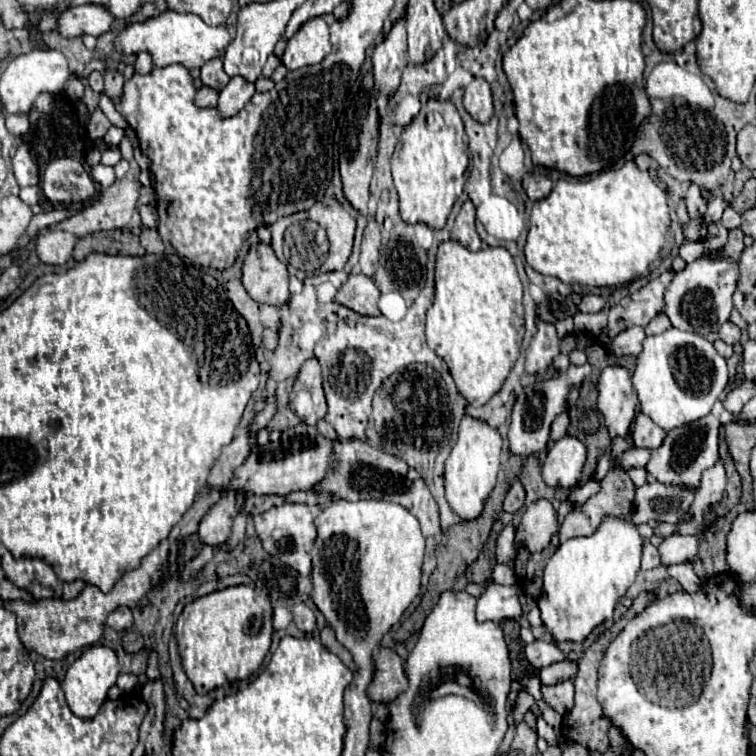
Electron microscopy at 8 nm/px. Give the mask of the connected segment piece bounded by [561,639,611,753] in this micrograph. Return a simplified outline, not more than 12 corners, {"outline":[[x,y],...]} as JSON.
{"outline":[[605,641],[579,659],[575,707],[563,737],[589,751],[609,749],[609,721],[595,699]]}

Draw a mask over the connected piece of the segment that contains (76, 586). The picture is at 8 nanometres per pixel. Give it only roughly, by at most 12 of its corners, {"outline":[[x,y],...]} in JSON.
{"outline":[[83,581],[63,583],[63,599],[73,599],[85,587]]}

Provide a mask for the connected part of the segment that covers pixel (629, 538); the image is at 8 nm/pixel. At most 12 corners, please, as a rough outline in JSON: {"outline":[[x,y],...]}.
{"outline":[[605,517],[545,567],[539,609],[583,643],[635,581],[643,539]]}

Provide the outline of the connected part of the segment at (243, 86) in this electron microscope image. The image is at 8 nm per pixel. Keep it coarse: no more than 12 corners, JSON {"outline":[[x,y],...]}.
{"outline":[[233,77],[219,93],[217,111],[237,115],[255,93],[253,83]]}

